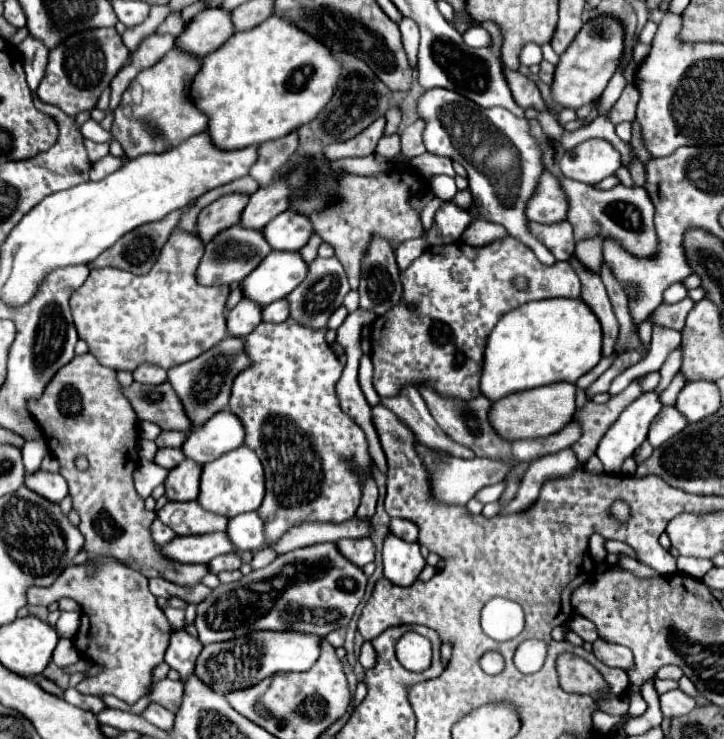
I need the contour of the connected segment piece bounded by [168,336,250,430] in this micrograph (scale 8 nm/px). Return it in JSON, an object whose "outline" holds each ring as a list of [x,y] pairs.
{"outline":[[[226,336],[218,346],[210,348],[202,356],[194,358],[190,362],[184,362],[178,368],[168,370],[168,382],[174,386],[174,392],[178,394],[178,398],[182,398],[182,406],[184,406],[184,410],[188,410],[186,412],[188,418],[192,418],[190,430],[206,424],[214,414],[218,414],[220,410],[224,410],[228,406],[230,386],[232,386],[236,374],[246,370],[246,366],[250,366],[250,358],[244,350],[244,338]]]}

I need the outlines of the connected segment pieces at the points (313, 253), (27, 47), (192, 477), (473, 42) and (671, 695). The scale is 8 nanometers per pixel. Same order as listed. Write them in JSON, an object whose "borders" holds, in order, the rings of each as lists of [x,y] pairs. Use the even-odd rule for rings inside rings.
{"borders":[[[[312,234],[310,242],[300,250],[302,258],[304,258],[308,264],[318,256],[318,246],[320,246],[320,244],[322,244],[322,238],[318,238],[318,234]]],[[[28,36],[18,46],[18,52],[22,54],[22,66],[24,66],[24,72],[26,72],[28,86],[30,86],[32,92],[36,92],[36,88],[38,88],[38,84],[44,78],[44,72],[46,72],[48,48],[42,42]]],[[[186,458],[176,468],[172,468],[168,474],[168,480],[164,484],[168,500],[174,500],[174,502],[196,500],[198,490],[200,490],[198,488],[200,486],[200,472],[202,472],[202,464],[190,462],[190,458]]],[[[474,26],[474,28],[470,28],[464,34],[464,42],[468,46],[472,46],[472,48],[486,48],[486,46],[490,46],[492,38],[490,38],[490,34],[482,26]]],[[[670,690],[660,696],[660,704],[662,704],[662,712],[666,718],[676,718],[694,710],[698,702],[692,696],[684,694],[682,690]]]]}

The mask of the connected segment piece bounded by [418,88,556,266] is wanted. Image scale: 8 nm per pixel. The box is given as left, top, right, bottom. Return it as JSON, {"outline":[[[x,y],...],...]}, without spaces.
{"outline":[[[444,88],[426,90],[418,102],[418,114],[428,122],[424,130],[424,144],[428,152],[448,156],[466,168],[470,180],[468,188],[472,192],[470,214],[474,218],[504,226],[508,234],[524,242],[544,266],[552,266],[556,258],[528,230],[526,206],[534,196],[538,178],[546,168],[542,162],[540,142],[530,134],[530,124],[526,118],[516,118],[504,108],[480,108],[468,98]]]}

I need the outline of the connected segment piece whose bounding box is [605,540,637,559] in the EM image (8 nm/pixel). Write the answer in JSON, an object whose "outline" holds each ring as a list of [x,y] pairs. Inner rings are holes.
{"outline":[[[606,540],[605,548],[608,553],[625,553],[634,559],[637,559],[635,551],[626,543],[614,540]]]}

